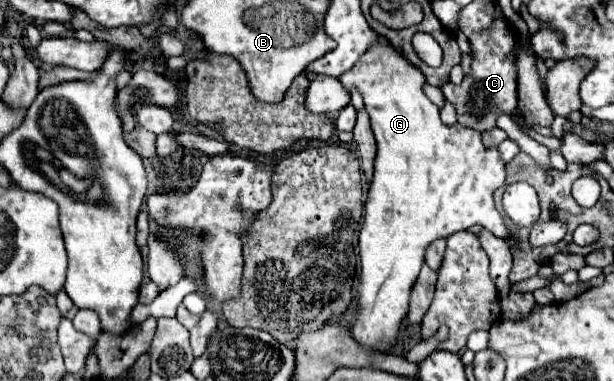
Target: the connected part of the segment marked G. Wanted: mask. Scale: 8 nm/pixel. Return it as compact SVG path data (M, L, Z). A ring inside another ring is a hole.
M380 39L372 45L360 61L340 75L340 83L346 91L356 87L362 97L366 111L372 121L372 131L376 137L376 161L374 161L374 177L368 189L366 199L366 215L358 235L358 251L360 251L360 285L356 299L356 321L352 323L354 341L368 351L388 353L390 347L398 339L398 329L410 307L410 287L414 287L414 279L418 279L418 271L422 269L426 247L436 239L450 237L458 231L466 231L472 225L484 225L496 237L510 241L516 235L508 229L502 215L494 207L494 191L504 185L506 179L506 161L502 159L498 147L486 149L482 143L480 131L472 127L444 125L438 115L438 107L424 95L424 75L412 63L408 63L402 53L394 51L386 39Z

